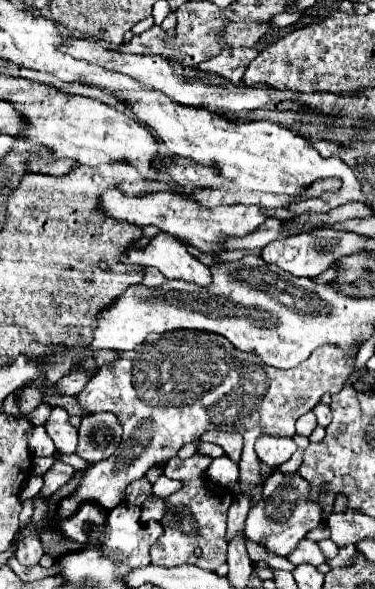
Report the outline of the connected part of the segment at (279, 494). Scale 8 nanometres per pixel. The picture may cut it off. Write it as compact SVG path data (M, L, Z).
M276 471L274 475L270 475L264 481L264 499L252 507L252 511L248 513L246 519L246 529L244 535L246 539L262 545L268 553L286 557L290 555L290 551L296 549L298 541L304 539L304 535L320 525L320 505L312 503L308 499L310 487L308 483L296 473L296 475L282 475L280 471Z

